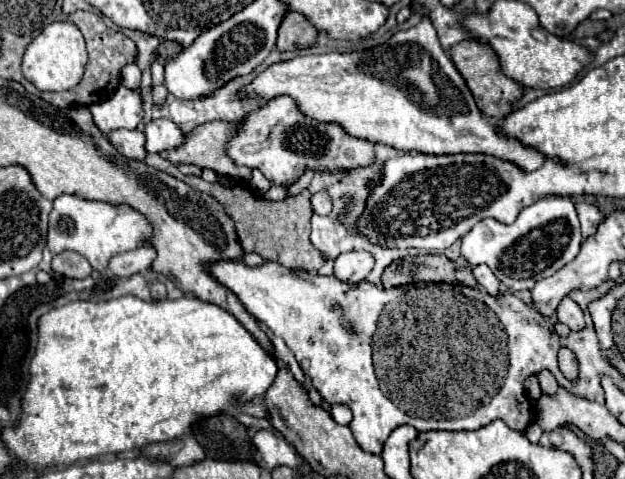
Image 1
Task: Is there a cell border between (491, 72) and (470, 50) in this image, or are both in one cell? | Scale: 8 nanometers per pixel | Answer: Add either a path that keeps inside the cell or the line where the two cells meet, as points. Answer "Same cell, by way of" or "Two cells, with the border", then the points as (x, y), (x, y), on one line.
Same cell, by way of (478, 63)

